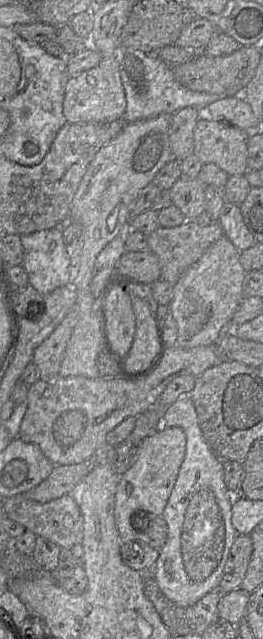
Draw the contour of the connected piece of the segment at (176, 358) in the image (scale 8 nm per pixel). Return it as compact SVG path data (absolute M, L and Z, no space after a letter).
M215 345L195 348L170 347L155 370L141 380L84 376L37 380L28 389L27 409L18 438L36 444L54 466L74 465L90 458L105 444L106 435L124 419L136 417L158 404L165 387L182 375L198 377L222 361Z

